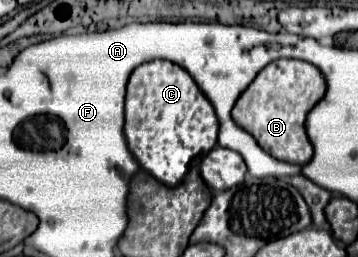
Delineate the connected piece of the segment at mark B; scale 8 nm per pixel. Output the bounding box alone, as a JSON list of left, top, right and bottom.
[233,60,327,166]

